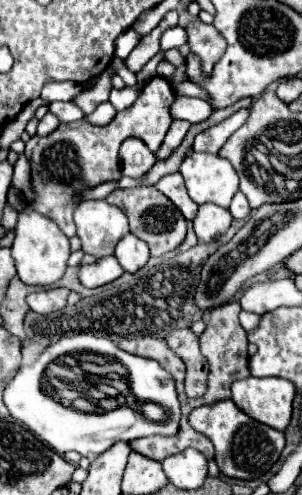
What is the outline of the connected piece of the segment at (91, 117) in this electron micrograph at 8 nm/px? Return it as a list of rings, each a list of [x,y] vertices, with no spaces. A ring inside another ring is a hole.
[[[109,101],[102,102],[92,114],[88,114],[88,116],[84,116],[84,120],[88,122],[88,124],[96,124],[96,126],[104,126],[104,124],[108,124],[112,118],[117,114],[117,111],[114,109],[114,106],[110,104]]]

